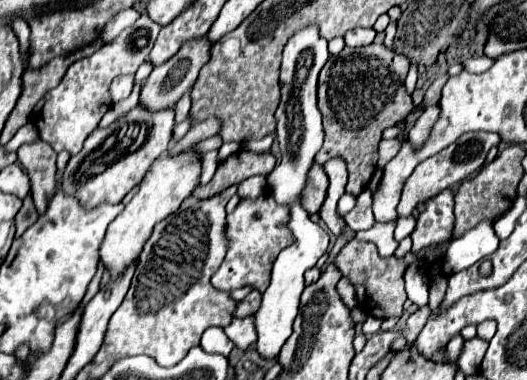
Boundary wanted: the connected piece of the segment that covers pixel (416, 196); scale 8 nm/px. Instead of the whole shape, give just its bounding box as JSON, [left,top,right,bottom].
[398,133,500,217]

